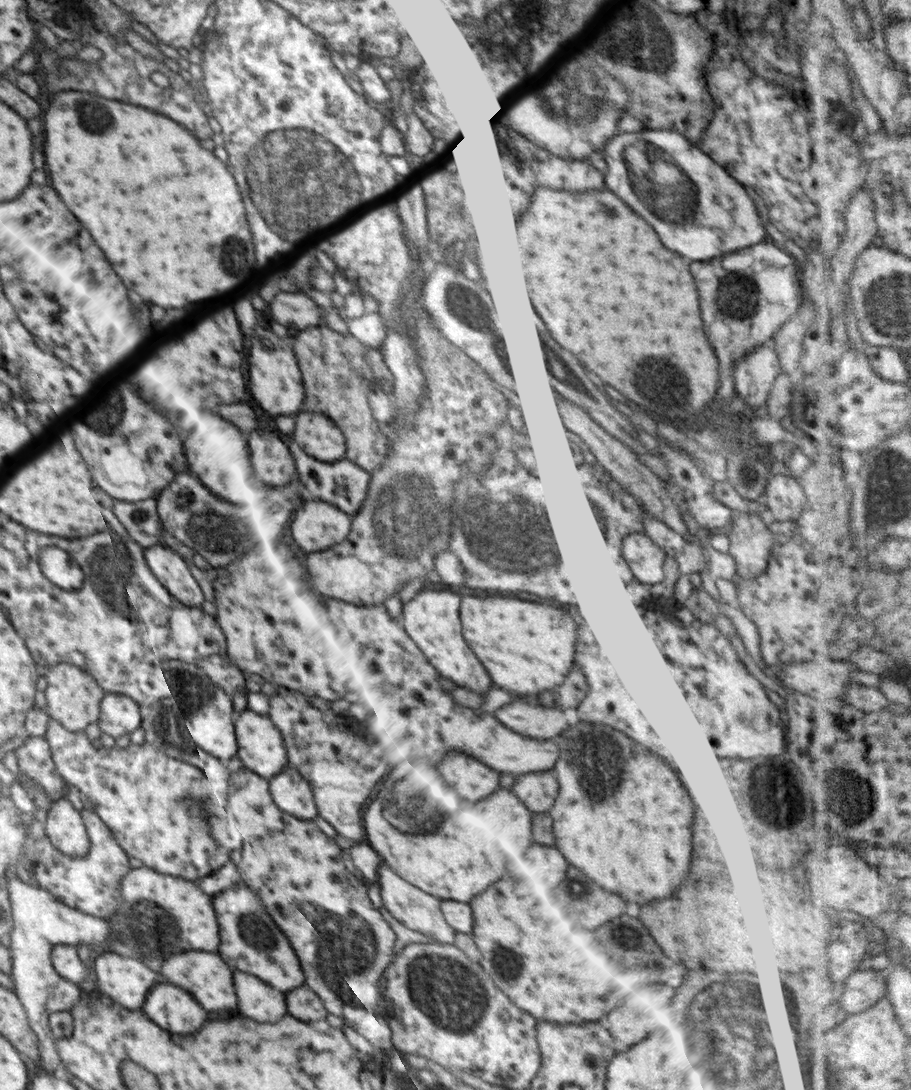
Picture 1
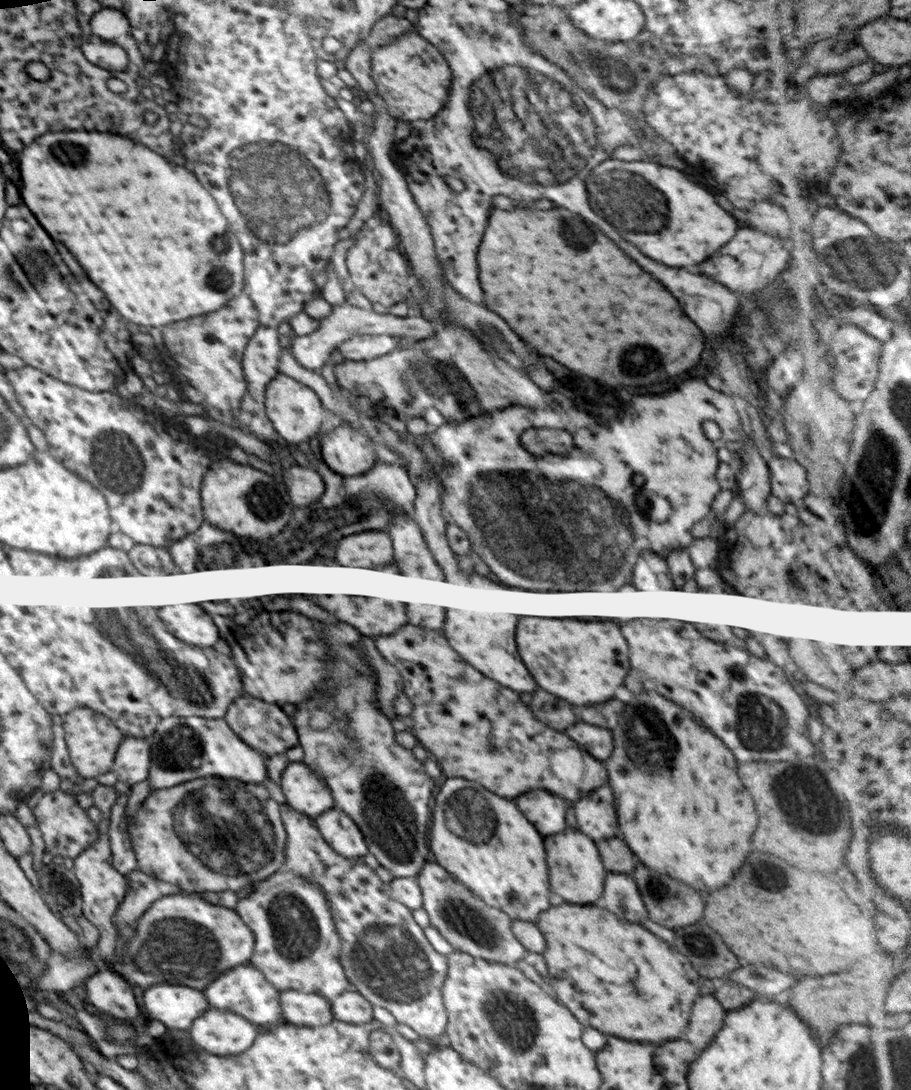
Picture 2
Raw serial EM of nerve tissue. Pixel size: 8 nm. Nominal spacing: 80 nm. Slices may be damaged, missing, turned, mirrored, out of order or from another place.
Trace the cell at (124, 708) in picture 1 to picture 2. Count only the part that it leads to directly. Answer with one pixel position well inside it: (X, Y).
(132, 761)

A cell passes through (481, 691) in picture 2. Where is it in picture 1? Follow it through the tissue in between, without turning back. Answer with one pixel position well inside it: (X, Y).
(413, 711)

